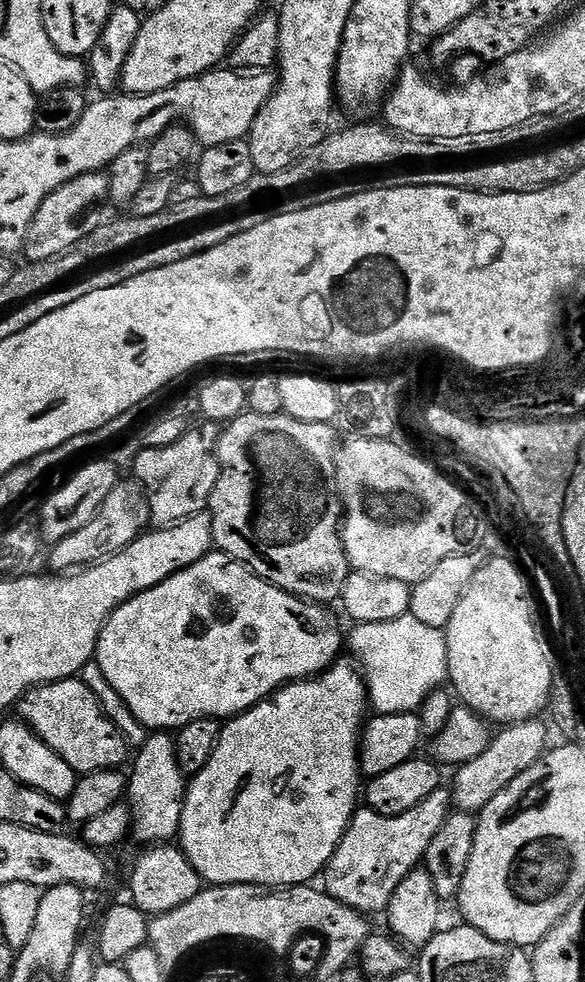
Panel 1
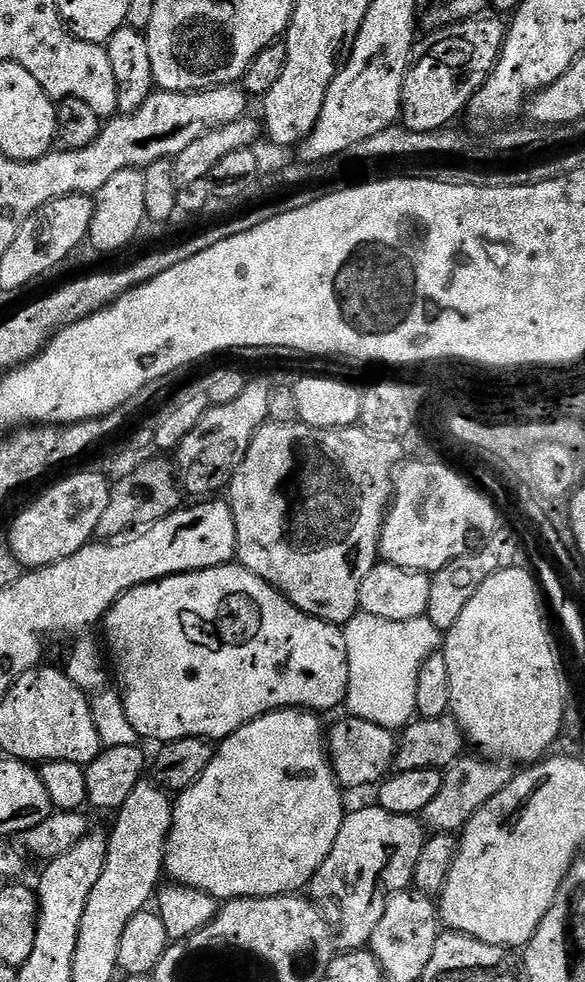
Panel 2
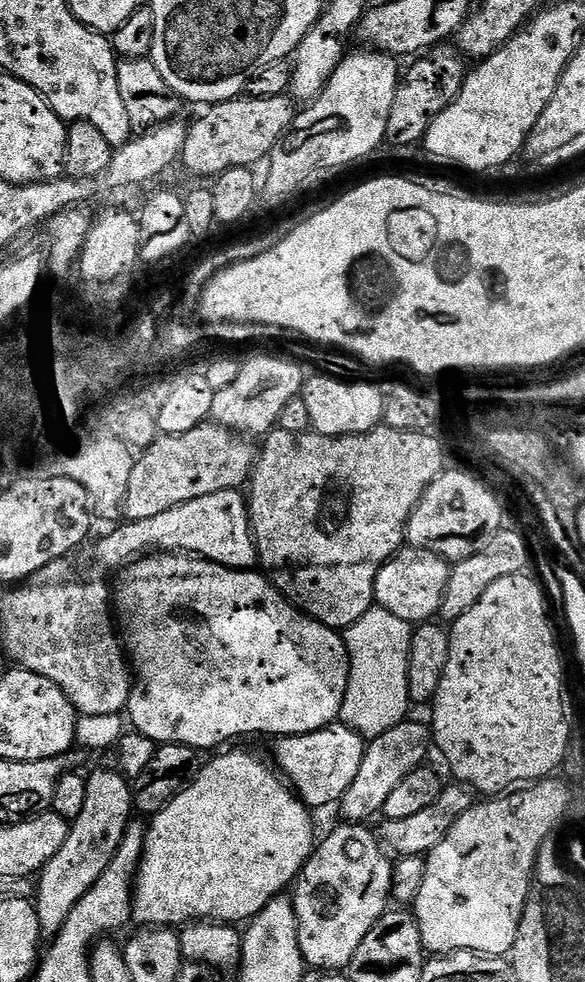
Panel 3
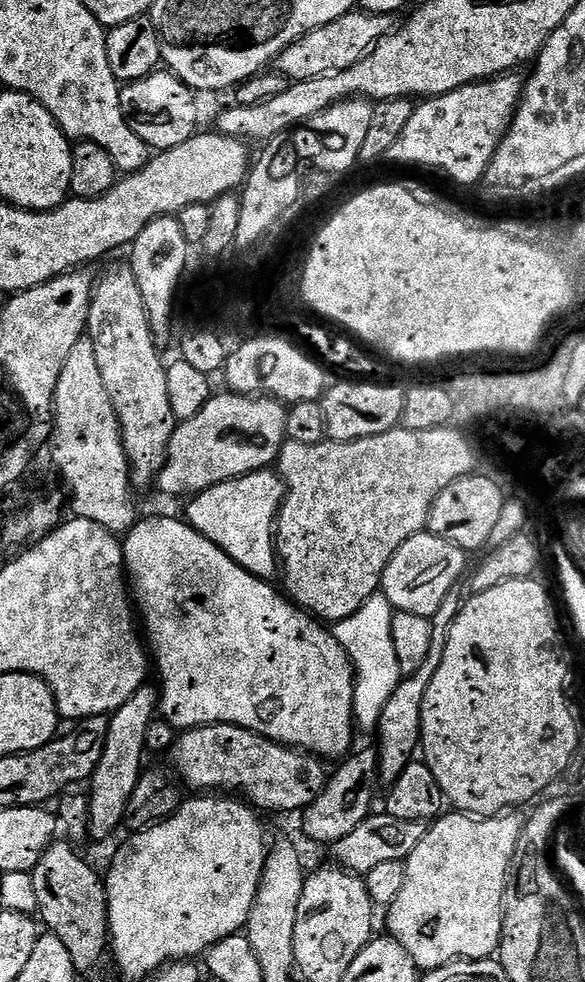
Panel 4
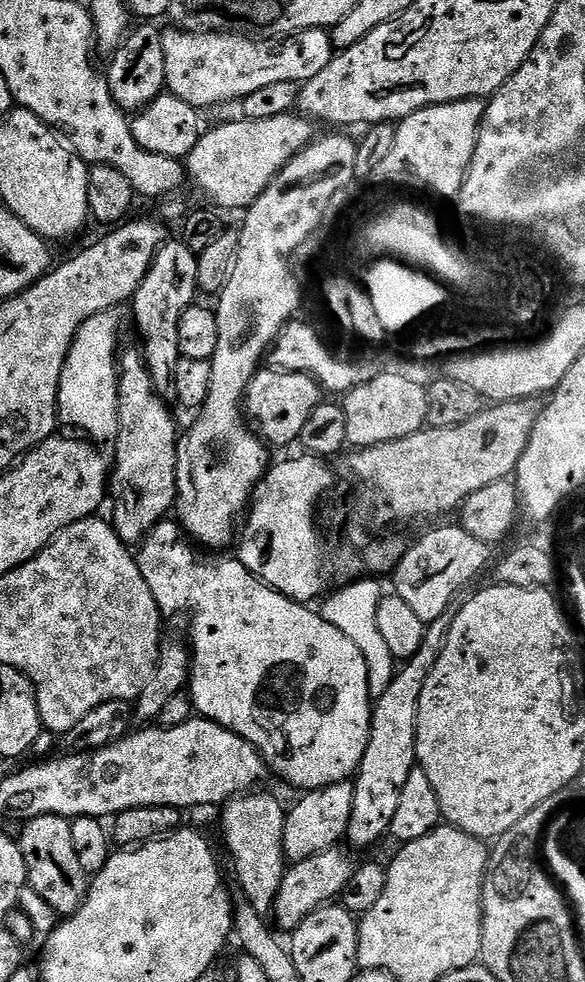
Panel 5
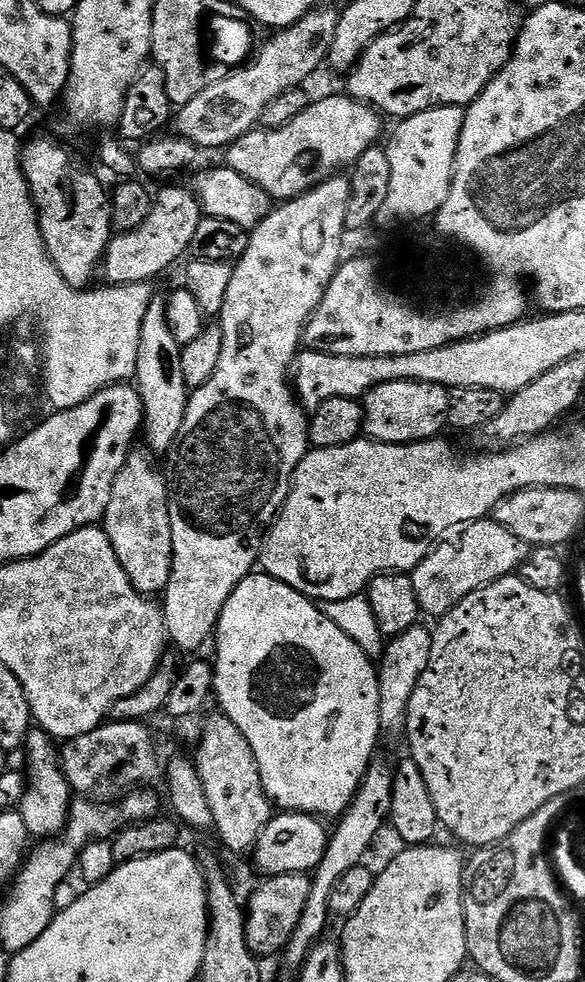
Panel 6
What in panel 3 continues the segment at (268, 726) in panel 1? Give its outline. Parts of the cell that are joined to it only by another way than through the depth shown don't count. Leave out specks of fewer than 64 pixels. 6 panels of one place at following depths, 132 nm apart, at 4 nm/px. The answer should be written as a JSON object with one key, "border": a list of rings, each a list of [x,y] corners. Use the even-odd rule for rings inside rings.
{"border":[[[228,752],[225,756],[216,756],[209,764],[207,761],[201,767],[195,780],[187,788],[182,789],[163,810],[151,817],[152,825],[149,823],[146,828],[148,837],[144,843],[144,854],[140,870],[136,873],[132,897],[132,920],[135,923],[140,923],[140,926],[187,926],[193,922],[223,922],[240,926],[257,916],[266,906],[266,902],[281,895],[285,891],[284,887],[287,884],[289,887],[295,881],[318,843],[318,835],[312,829],[313,813],[285,783],[281,773],[271,763],[268,764],[263,764],[252,752]]]}

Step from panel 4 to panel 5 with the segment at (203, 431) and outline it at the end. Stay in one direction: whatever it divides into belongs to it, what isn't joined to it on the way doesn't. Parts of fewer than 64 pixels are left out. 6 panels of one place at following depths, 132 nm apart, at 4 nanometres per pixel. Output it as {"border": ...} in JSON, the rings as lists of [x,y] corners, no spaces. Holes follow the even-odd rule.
{"border":[[[264,366],[248,383],[243,407],[254,424],[256,419],[255,427],[269,445],[295,445],[299,441],[302,426],[306,426],[306,418],[310,418],[312,411],[322,403],[320,391],[322,388],[315,376],[309,376],[306,372],[275,372],[274,369]]]}

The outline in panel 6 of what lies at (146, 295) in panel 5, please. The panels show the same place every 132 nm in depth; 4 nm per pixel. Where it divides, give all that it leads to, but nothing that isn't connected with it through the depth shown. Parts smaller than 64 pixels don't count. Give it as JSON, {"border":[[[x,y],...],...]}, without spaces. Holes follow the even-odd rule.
{"border":[[[160,298],[152,299],[146,310],[146,318],[142,318],[134,387],[140,393],[140,401],[144,407],[142,440],[148,443],[145,444],[147,451],[153,454],[167,454],[172,451],[178,438],[178,430],[182,430],[182,418],[186,418],[190,389],[182,378],[181,347],[174,334],[170,334],[165,301]]]}

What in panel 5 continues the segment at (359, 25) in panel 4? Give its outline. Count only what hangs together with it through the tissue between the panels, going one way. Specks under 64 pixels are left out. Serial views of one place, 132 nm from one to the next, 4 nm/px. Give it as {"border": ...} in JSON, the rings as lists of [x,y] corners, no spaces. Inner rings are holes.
{"border":[[[303,28],[300,32],[294,32],[290,36],[273,36],[271,38],[241,38],[236,34],[213,34],[210,32],[189,32],[187,30],[176,36],[165,39],[164,50],[170,54],[170,92],[171,95],[188,100],[196,98],[192,96],[208,96],[213,92],[216,96],[221,96],[224,100],[239,102],[254,90],[262,86],[271,86],[273,82],[290,81],[291,84],[301,85],[304,81],[314,78],[314,74],[319,74],[321,70],[326,70],[326,66],[332,60],[334,49],[332,37],[323,28]],[[200,80],[209,80],[216,84],[211,88],[208,84],[200,84]]]}

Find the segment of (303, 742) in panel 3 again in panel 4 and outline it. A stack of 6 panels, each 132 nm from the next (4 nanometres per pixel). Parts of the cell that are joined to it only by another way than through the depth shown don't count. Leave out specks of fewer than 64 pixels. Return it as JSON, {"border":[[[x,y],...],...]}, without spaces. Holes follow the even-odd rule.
{"border":[[[206,724],[181,731],[170,759],[176,763],[179,779],[197,788],[197,793],[215,790],[220,794],[239,794],[261,813],[299,813],[324,793],[330,779],[329,769],[324,769],[325,761],[321,757],[286,748],[237,724]]]}

